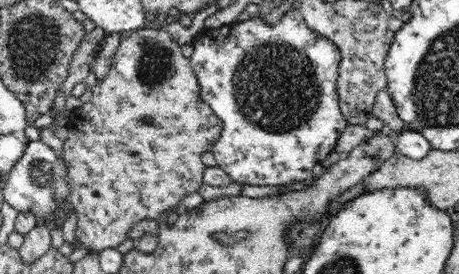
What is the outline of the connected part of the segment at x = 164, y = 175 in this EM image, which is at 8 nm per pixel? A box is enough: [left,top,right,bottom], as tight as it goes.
[62,27,223,252]

